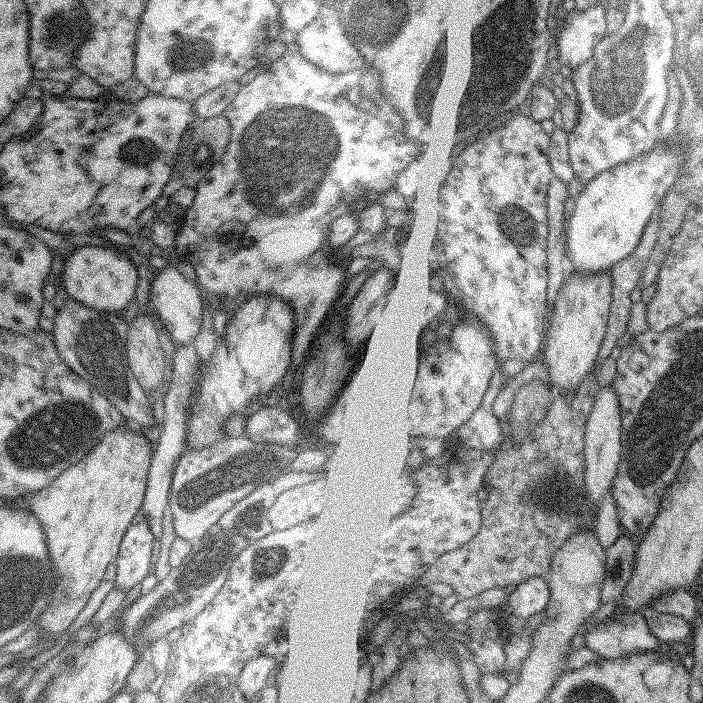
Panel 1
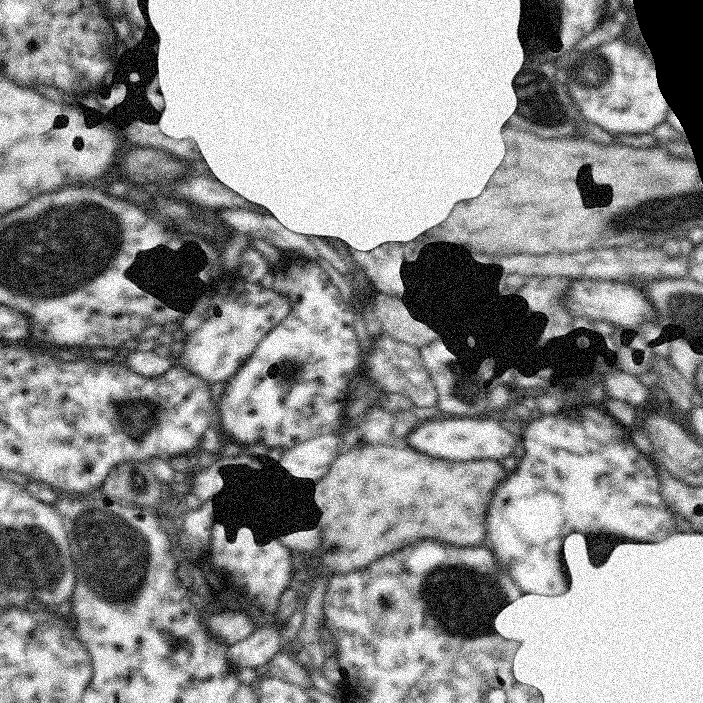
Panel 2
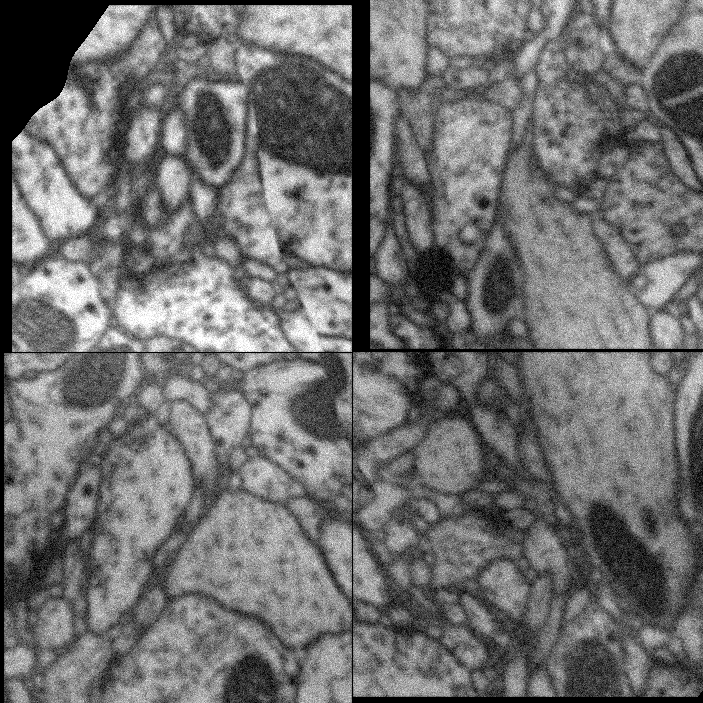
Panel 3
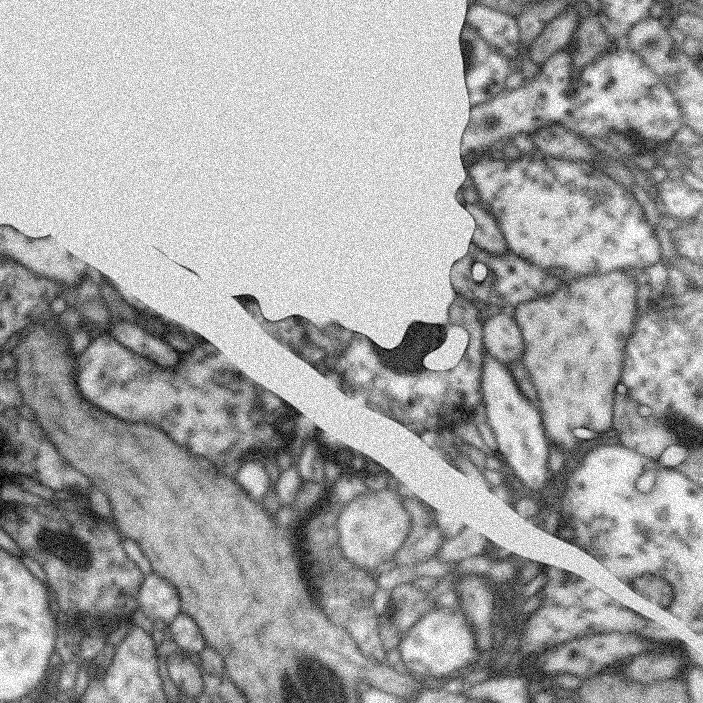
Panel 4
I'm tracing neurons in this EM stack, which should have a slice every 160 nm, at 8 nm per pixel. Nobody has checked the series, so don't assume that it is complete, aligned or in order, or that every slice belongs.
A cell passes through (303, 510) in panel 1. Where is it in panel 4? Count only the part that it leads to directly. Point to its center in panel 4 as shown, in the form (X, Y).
(371, 527)

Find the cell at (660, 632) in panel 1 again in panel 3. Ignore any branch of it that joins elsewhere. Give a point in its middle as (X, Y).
(656, 283)

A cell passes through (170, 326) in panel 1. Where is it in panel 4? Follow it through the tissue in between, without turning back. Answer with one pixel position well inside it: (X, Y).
(501, 340)

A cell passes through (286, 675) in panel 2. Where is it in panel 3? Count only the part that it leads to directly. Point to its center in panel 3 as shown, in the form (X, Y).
(73, 556)

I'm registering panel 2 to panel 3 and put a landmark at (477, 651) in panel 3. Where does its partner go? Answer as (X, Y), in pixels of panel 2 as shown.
(624, 408)

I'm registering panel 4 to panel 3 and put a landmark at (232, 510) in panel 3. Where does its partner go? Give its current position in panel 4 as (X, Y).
(539, 322)

